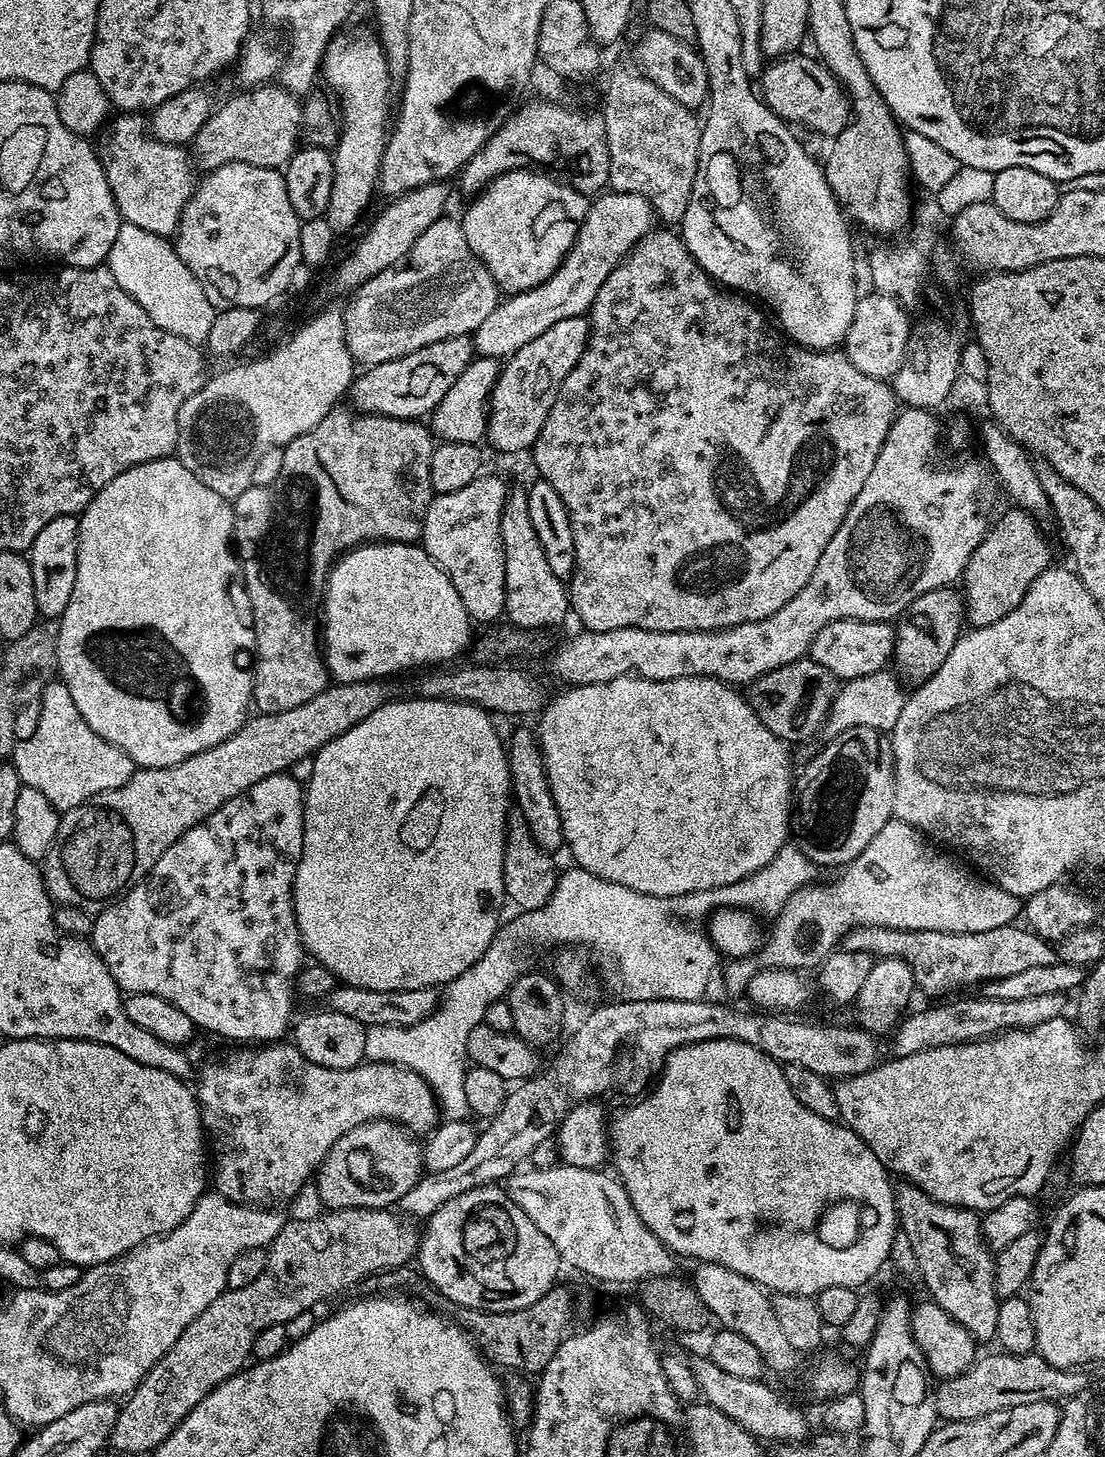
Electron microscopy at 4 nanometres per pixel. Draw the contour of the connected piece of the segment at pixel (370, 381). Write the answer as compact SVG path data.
M471 337L443 339L442 342L431 343L400 359L371 365L363 371L366 373L359 373L353 379L348 398L349 401L352 400L351 405L357 412L369 412L375 416L389 416L399 420L424 418L436 409L472 359L474 349Z

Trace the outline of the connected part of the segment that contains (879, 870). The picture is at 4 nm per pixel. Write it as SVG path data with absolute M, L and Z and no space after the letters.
M893 818L890 822L886 822L886 826L882 826L882 830L878 830L877 836L871 840L870 846L866 846L866 850L862 850L862 854L858 854L858 858L854 858L851 862L849 862L849 864L843 865L841 872L844 873L842 873L837 880L832 880L829 884L820 884L821 882L807 884L802 890L795 892L786 901L786 903L780 907L780 911L775 913L774 916L774 920L776 920L776 922L772 926L772 933L770 933L769 936L767 933L766 939L763 941L763 944L760 946L759 950L753 952L751 956L738 956L729 959L727 963L723 965L722 976L724 972L725 990L732 996L743 997L745 993L747 993L748 982L752 979L752 975L756 972L761 972L764 968L798 968L801 970L815 969L827 960L828 955L831 952L837 951L838 945L841 941L843 941L844 935L846 935L847 932L852 931L854 928L893 928L894 930L902 930L903 932L938 930L939 932L953 932L954 934L978 934L982 930L998 930L998 926L1016 924L1018 917L1022 912L1021 897L1010 894L1010 890L1002 890L1002 886L998 886L992 880L985 878L979 871L965 866L959 859L957 859L958 861L951 860L947 854L949 855L947 851L941 850L937 847L933 841L929 840L924 833L920 832L914 826L910 826L906 822L902 822L901 820L897 820L895 818Z

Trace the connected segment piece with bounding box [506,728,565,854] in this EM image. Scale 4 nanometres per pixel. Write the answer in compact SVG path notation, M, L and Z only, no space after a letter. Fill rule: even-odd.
M516 728L512 732L512 741L506 744L508 769L512 779L512 800L514 808L526 818L534 842L549 854L556 854L559 848L565 847L562 818L558 814L558 806L554 806L554 798L550 794L550 782L544 765L544 755L540 752L540 741L537 733L528 728Z

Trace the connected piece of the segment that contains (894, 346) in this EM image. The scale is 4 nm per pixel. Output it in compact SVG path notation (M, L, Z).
M869 291L869 296L861 295L854 306L854 318L850 322L850 330L844 335L842 351L844 355L862 370L862 374L870 374L875 380L891 381L898 374L898 366L902 366L902 358L906 354L908 336L911 334L913 325L908 324L909 309L901 304L895 296L888 296L885 292Z

